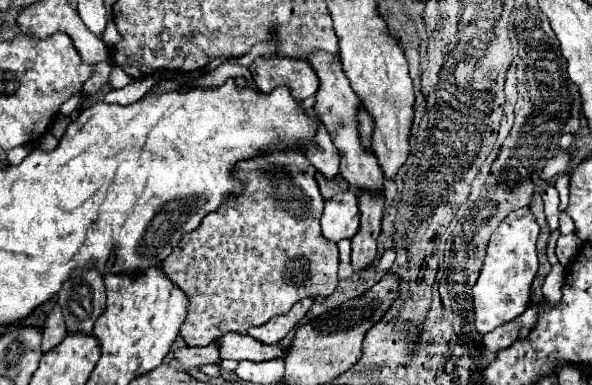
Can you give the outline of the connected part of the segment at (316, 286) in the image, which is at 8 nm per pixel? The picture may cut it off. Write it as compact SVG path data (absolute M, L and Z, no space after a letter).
M273 149L273 153L261 153L261 157L253 157L253 161L241 161L241 165L233 169L233 177L245 185L241 195L225 197L225 205L221 205L221 209L209 213L197 229L185 233L177 249L173 249L173 253L163 261L163 269L167 277L189 295L189 313L181 325L181 337L189 347L205 347L219 337L215 343L217 349L221 349L221 359L267 361L283 357L283 347L279 343L265 345L241 333L247 333L253 325L263 325L265 321L287 313L299 299L331 295L339 281L339 249L337 243L331 243L321 233L319 219L325 199L319 199L315 167L301 151Z

